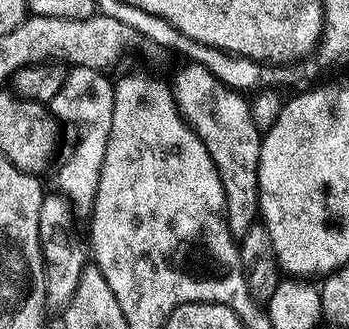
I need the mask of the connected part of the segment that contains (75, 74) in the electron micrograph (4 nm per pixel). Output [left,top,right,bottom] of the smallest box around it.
[48,66,114,203]

